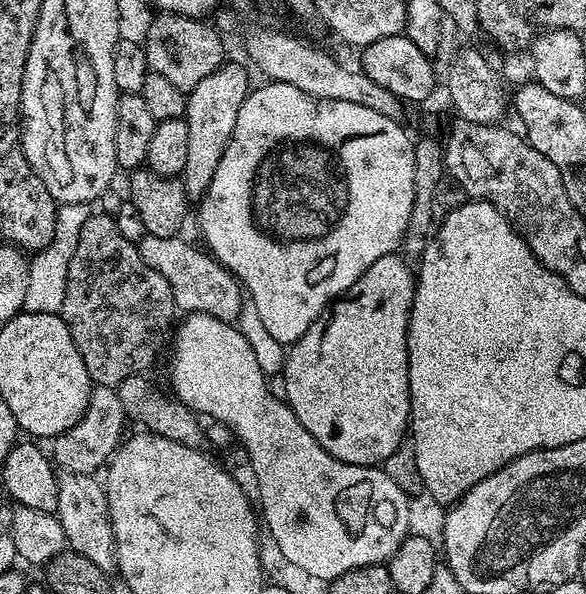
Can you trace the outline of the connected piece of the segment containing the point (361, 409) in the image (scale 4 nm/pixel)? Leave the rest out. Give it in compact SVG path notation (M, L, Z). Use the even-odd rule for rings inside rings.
M397 252L376 259L376 263L372 263L372 267L368 267L368 271L364 271L364 275L360 275L360 279L356 279L356 283L352 283L349 291L342 294L325 313L316 318L312 327L308 327L308 331L304 331L304 335L299 341L289 346L286 363L282 366L280 377L281 380L286 380L286 393L284 392L286 404L296 415L296 419L300 419L300 423L304 423L304 431L308 431L308 435L312 435L312 439L316 439L316 443L320 443L320 447L324 447L324 451L328 451L328 455L332 455L344 463L381 466L388 459L388 455L392 455L392 451L396 451L396 447L404 444L408 437L410 428L410 380L408 379L406 332L410 329L410 308L414 302L414 287L416 284L415 270L412 265L410 269L409 264L411 265L411 262Z

